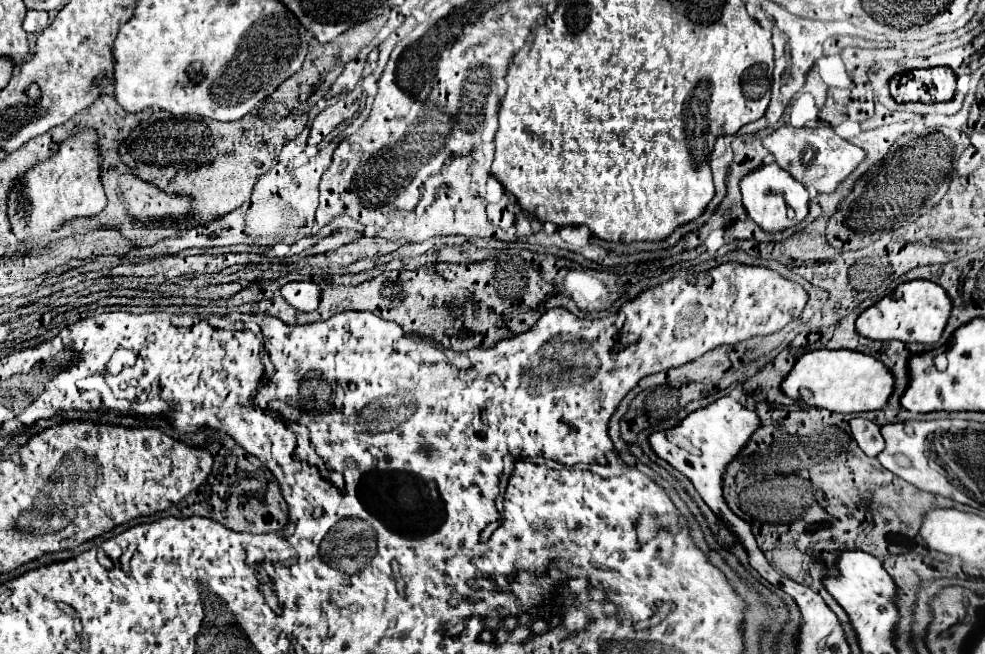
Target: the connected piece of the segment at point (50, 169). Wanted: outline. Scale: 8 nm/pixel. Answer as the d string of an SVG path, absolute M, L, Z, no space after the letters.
M88 130L88 136L82 134L78 138L66 140L58 154L34 166L8 196L8 216L16 238L26 242L28 238L50 234L66 218L102 212L106 206L106 196L98 176L100 154L96 150L94 130Z

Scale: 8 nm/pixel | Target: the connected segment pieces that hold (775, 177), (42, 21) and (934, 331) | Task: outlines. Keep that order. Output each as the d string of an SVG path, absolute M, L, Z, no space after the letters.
M776 162L764 164L742 176L740 188L748 216L766 232L778 232L796 226L808 214L808 190L796 178L790 178L790 174L782 170Z
M28 10L26 18L24 18L24 30L28 34L32 32L42 32L48 26L48 12L36 12L36 10Z
M910 280L894 288L892 294L884 296L870 308L866 308L856 320L856 332L870 340L902 340L902 342L938 342L946 320L950 316L950 298L942 286L930 280Z

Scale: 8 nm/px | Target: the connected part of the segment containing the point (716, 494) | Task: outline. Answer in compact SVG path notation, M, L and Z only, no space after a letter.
M724 396L712 402L710 406L690 412L674 428L650 434L648 444L660 460L668 462L672 468L676 468L692 482L698 496L708 496L706 500L718 500L718 502L708 502L708 506L712 504L724 508L720 494L722 474L728 462L740 452L740 448L748 442L748 438L754 434L758 426L760 426L760 418L752 410L744 408L734 398Z

